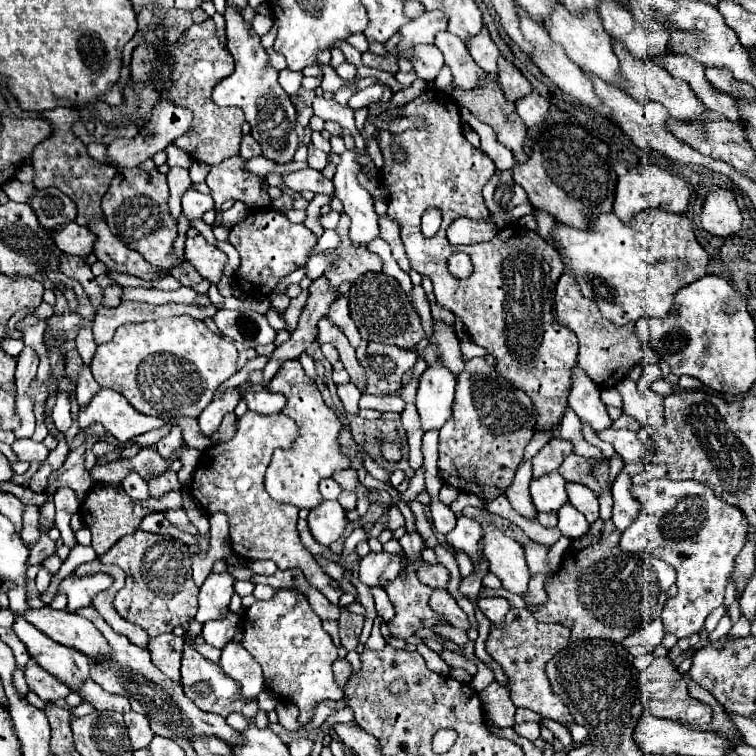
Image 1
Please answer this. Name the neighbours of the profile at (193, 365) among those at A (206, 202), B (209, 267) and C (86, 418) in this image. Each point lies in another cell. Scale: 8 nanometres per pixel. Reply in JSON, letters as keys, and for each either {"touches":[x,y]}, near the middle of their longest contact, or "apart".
{"A":"apart","B":"apart","C":{"touches":[132,405]}}

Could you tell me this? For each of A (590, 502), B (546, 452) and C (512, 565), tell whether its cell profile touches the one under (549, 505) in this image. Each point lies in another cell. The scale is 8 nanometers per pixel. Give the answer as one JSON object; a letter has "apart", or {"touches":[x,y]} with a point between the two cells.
{"A":{"touches":[566,492]},"B":{"touches":[544,475]},"C":"apart"}

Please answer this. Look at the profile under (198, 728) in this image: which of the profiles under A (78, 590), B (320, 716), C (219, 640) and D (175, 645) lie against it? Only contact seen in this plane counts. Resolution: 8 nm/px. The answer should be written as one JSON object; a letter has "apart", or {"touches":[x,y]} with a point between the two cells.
{"A":{"touches":[83,607]},"B":"apart","C":"apart","D":{"touches":[160,669]}}

